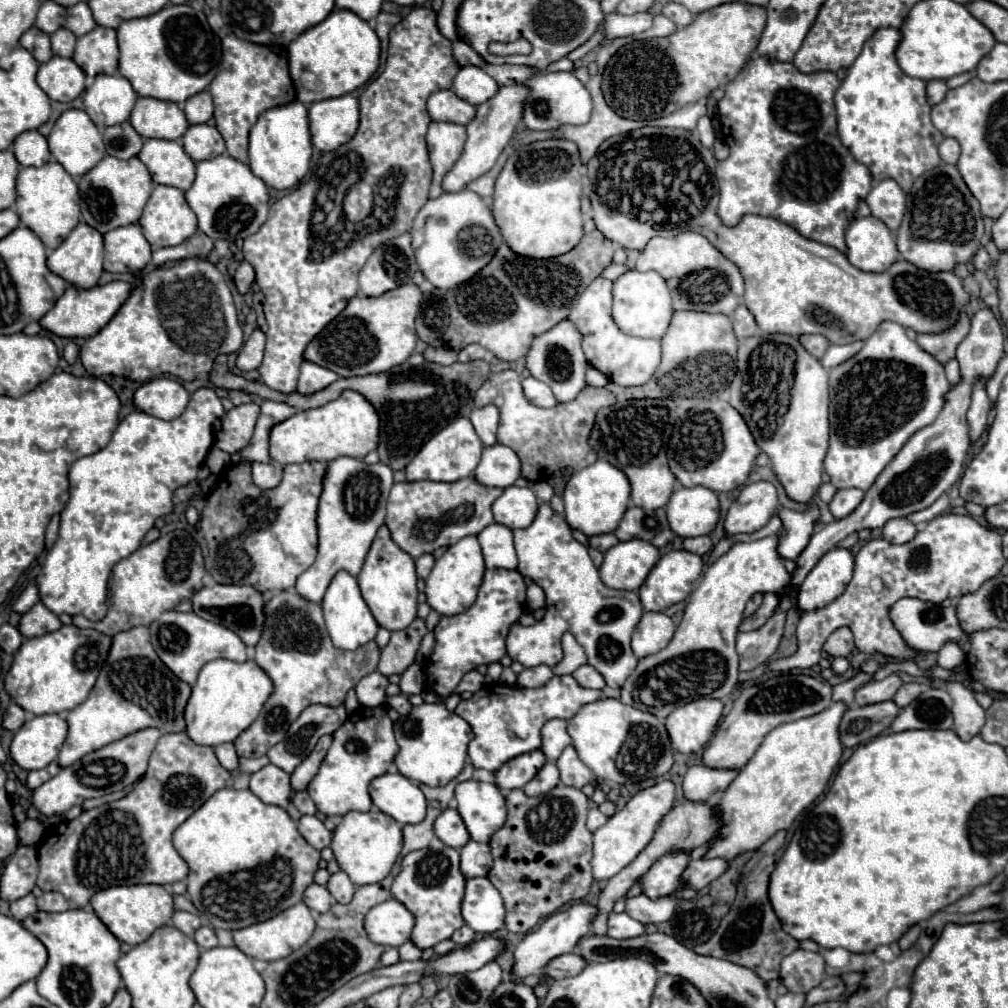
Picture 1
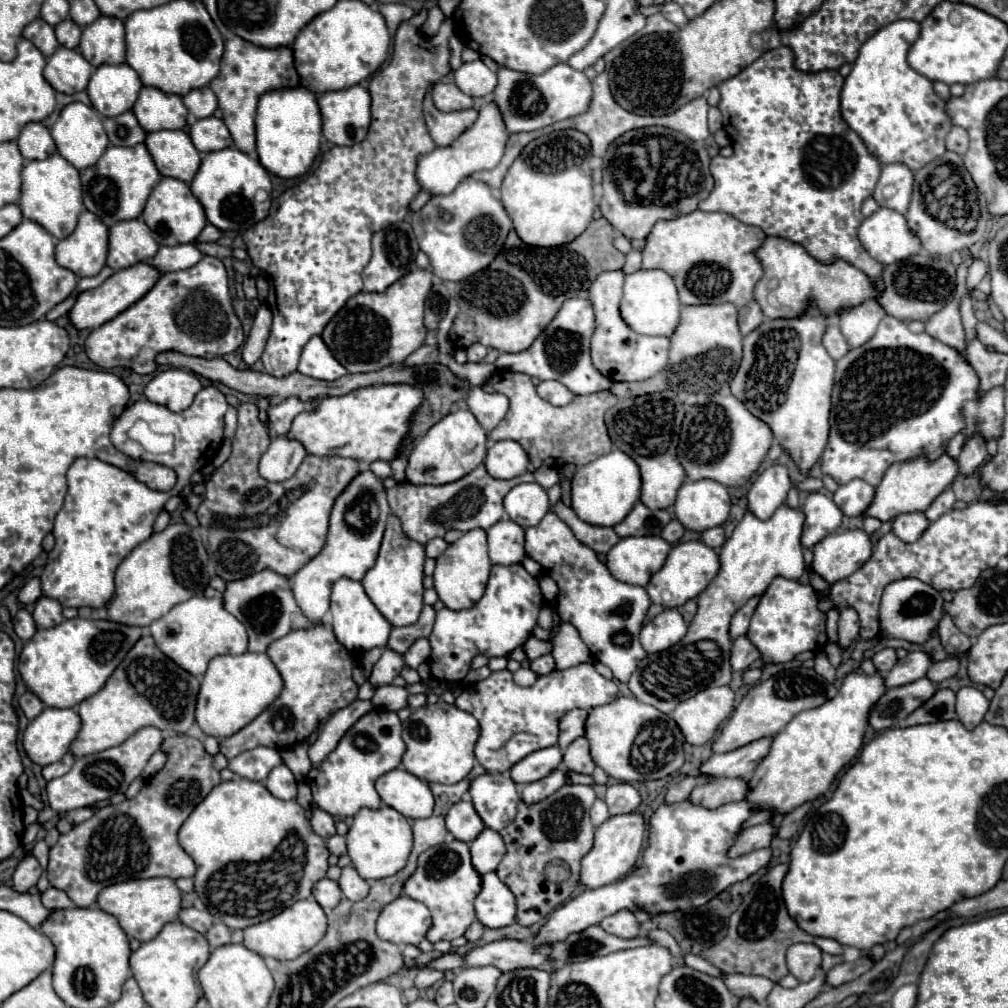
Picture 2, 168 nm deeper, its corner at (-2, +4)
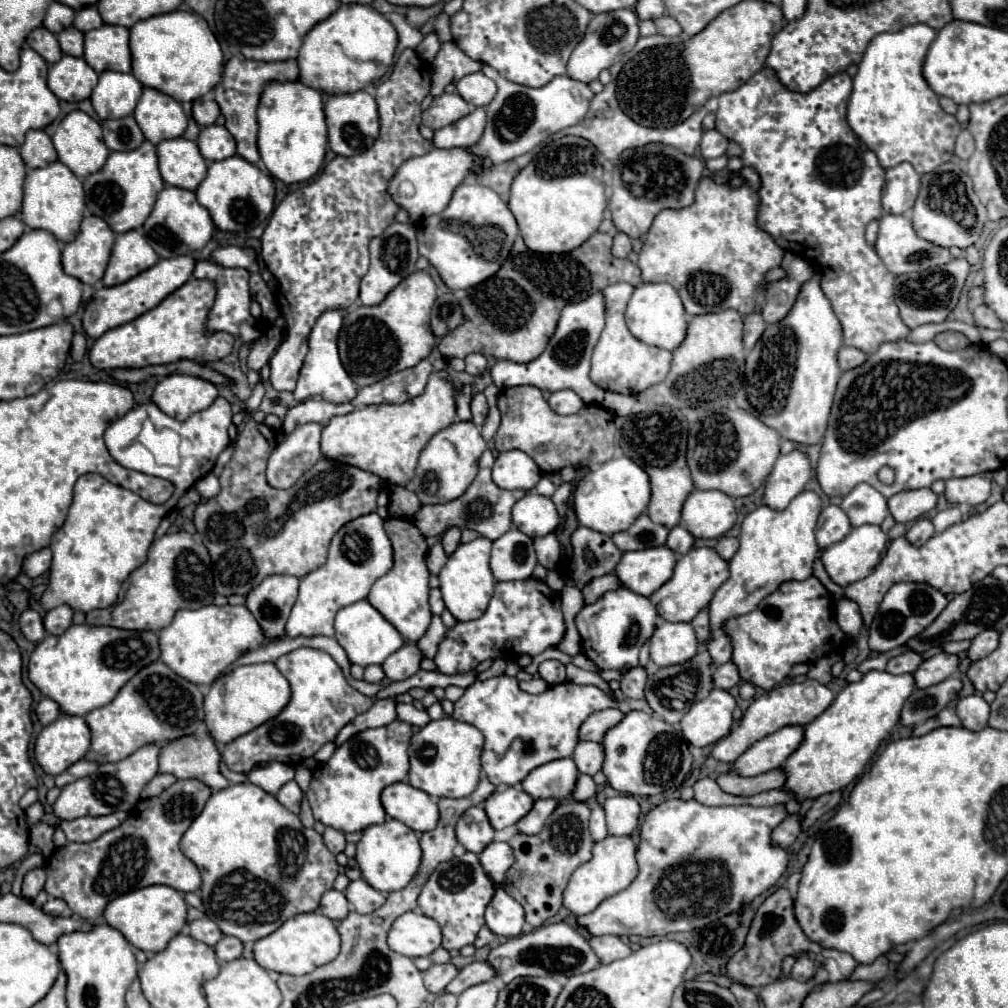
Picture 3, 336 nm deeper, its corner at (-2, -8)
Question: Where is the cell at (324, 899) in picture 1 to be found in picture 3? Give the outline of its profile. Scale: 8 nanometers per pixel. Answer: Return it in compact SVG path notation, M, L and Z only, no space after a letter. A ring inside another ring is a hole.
M329 890L323 894L319 910L321 910L321 914L325 914L331 920L343 920L349 914L349 902L343 892Z

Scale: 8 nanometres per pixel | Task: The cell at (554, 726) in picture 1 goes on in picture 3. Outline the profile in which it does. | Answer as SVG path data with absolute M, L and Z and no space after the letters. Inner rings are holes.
M609 708L609 710L601 710L591 714L579 728L579 740L589 740L589 742L601 742L603 734L613 728L615 724L619 724L623 718L623 712L619 712L617 708Z

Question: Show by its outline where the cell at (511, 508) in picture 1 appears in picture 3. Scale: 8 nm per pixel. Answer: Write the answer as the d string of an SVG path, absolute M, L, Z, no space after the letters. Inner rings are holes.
M529 492L513 506L513 526L531 538L553 532L557 524L559 516L555 504L547 496Z

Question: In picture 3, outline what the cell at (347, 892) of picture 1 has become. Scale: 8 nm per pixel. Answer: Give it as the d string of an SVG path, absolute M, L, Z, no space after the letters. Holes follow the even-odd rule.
M363 878L351 882L345 890L345 896L353 906L353 910L359 914L371 914L385 902L385 894L371 888Z

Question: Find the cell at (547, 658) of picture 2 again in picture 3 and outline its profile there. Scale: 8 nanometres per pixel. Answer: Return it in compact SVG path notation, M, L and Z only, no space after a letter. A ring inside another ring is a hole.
M545 660L539 664L539 676L549 684L559 684L565 680L565 666L557 660Z

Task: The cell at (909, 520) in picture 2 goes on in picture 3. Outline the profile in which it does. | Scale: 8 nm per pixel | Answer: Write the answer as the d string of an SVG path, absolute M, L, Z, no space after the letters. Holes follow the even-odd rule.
M919 518L919 520L915 520L915 524L907 530L907 534L905 534L905 538L907 538L907 542L911 544L911 546L915 546L915 548L919 548L919 546L923 546L931 536L933 536L933 524L931 524L931 520L929 518Z

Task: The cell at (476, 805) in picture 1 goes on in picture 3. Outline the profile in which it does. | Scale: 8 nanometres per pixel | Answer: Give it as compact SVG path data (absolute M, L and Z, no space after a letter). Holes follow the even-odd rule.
M501 788L495 790L485 802L485 814L495 830L503 830L515 826L533 806L533 798L521 788Z

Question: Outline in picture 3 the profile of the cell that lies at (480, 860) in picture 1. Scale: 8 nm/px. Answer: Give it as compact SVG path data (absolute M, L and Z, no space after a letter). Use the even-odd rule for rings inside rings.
M491 842L481 854L479 862L483 864L483 870L491 878L493 884L501 884L505 872L513 864L513 852L507 842Z

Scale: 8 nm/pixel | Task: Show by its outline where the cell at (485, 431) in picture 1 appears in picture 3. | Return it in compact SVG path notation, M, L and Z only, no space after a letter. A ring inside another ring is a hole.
M477 392L477 394L473 396L471 414L473 414L471 422L475 422L477 426L483 426L483 424L485 424L485 418L487 418L487 414L489 414L489 406L487 406L487 400L485 400L483 392Z

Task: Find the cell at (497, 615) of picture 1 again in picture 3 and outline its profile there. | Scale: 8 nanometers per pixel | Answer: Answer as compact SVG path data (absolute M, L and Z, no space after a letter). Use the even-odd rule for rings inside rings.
M535 578L517 582L497 582L495 594L481 618L469 622L457 622L447 630L435 654L437 672L441 674L467 674L487 658L517 658L521 654L537 656L549 646L557 646L563 638L565 624L561 614L559 594L545 582Z

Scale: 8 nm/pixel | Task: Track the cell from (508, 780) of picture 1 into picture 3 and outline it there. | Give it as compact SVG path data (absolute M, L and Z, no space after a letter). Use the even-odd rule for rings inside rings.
M571 758L567 760L553 760L551 764L543 764L529 772L529 776L521 782L521 788L531 798L565 798L571 796L577 766Z

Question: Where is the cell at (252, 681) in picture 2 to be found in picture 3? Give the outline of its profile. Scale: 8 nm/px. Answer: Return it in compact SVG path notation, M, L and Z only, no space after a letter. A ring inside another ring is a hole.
M265 662L265 664L237 666L225 676L217 678L209 686L209 692L205 694L203 710L207 730L217 744L229 744L231 740L255 730L259 724L277 716L287 706L289 698L291 698L289 682L275 668L275 664Z

